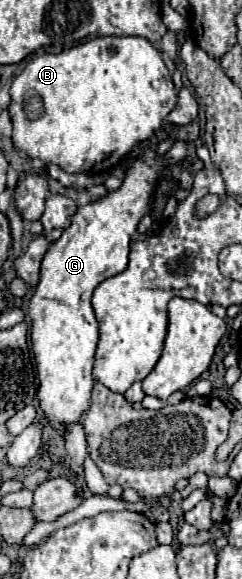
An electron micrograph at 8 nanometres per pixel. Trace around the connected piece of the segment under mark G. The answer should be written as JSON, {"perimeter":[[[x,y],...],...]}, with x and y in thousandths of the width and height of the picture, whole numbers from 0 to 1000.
{"perimeter":[[[595,257],[521,295],[504,323],[331,358],[289,392],[264,396],[256,409],[207,423],[174,447],[165,485],[116,530],[132,551],[124,589],[165,658],[157,696],[198,731],[248,751],[273,751],[273,737],[322,731],[380,696],[380,630],[405,592],[405,554],[372,523],[380,506],[430,482],[521,465],[537,416],[579,378],[612,368],[636,313],[678,302],[669,285],[678,271]]]}

